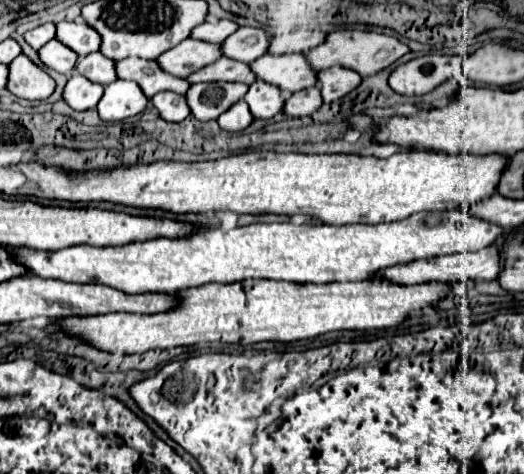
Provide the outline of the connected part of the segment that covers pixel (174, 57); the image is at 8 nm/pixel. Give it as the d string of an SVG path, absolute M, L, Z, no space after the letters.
M187 38L183 42L179 42L175 48L167 50L163 56L159 56L157 62L163 70L171 72L173 76L187 78L193 72L197 72L199 68L213 64L221 56L223 56L223 52L221 52L219 44Z

